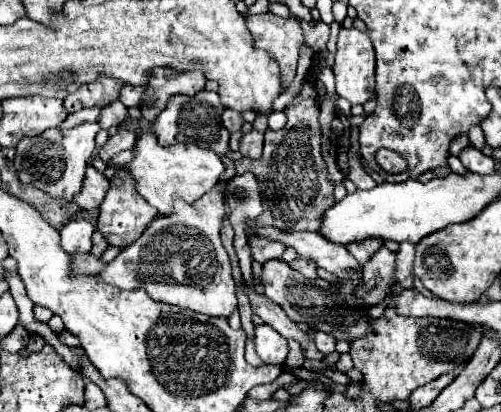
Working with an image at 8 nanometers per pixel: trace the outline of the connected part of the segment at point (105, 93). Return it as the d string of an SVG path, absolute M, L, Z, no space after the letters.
M98 78L96 82L84 84L78 92L70 94L64 100L64 110L68 114L72 114L72 112L78 112L80 108L92 108L92 106L104 108L106 104L110 104L110 102L114 102L118 98L118 92L120 92L122 86L124 84L120 80Z

